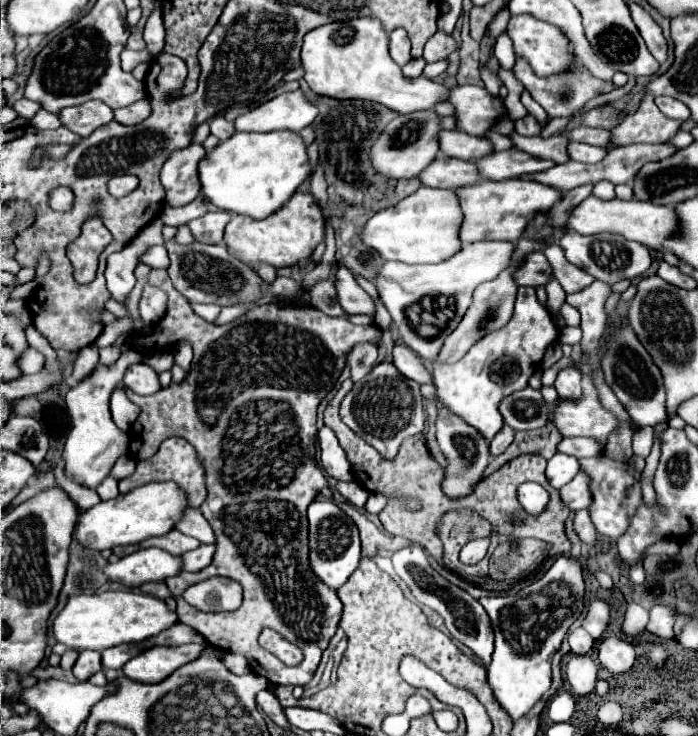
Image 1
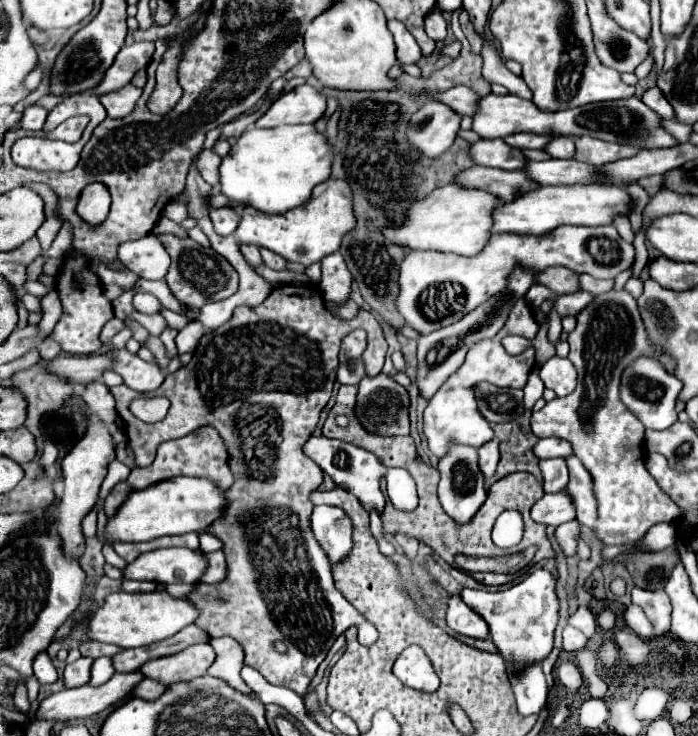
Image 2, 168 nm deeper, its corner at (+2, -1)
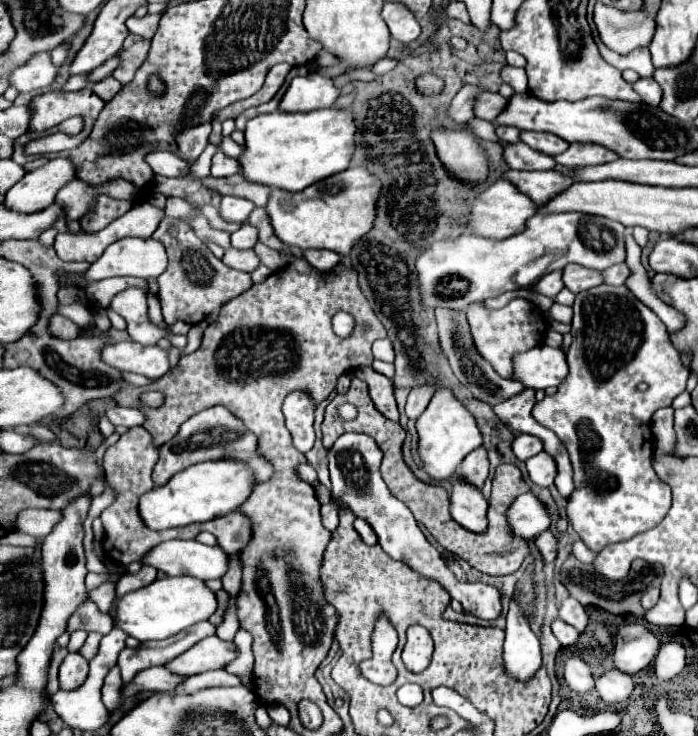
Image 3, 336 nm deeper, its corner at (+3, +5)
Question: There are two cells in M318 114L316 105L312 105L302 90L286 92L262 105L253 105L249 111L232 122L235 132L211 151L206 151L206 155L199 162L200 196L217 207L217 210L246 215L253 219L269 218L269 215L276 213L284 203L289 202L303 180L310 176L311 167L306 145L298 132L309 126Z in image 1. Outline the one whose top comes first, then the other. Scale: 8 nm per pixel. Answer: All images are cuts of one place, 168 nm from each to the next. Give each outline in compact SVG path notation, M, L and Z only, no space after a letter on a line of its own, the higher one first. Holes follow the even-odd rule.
M296 90L276 96L262 105L253 105L232 124L235 132L300 132L309 126L318 114L316 105L312 105L302 90Z
M233 132L198 164L200 196L217 210L246 215L253 219L269 218L288 203L303 180L310 176L306 145L298 132Z

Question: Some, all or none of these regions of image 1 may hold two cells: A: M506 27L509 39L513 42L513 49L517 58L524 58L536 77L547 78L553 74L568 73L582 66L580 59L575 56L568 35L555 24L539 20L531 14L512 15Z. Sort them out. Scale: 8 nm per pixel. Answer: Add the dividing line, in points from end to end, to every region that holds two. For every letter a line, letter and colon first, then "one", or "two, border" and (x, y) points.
A: one

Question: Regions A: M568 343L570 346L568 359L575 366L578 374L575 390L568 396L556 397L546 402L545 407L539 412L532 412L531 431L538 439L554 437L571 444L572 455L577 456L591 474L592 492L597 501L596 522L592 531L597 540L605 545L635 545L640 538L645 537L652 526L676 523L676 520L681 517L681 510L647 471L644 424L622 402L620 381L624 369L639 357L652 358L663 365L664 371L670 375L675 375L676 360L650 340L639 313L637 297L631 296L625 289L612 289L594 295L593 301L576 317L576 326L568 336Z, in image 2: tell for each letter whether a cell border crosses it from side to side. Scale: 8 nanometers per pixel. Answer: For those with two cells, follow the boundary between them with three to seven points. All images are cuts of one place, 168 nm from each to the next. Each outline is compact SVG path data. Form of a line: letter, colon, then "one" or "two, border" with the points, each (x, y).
A: one

